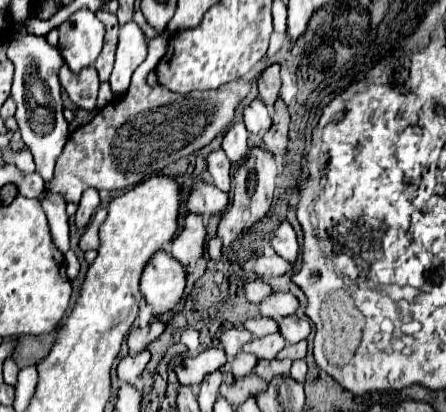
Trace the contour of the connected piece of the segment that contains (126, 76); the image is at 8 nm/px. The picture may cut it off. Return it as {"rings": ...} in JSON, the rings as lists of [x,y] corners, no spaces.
{"rings":[[[134,21],[120,25],[116,63],[108,81],[114,97],[122,95],[128,89],[132,73],[144,59],[146,59],[146,37],[142,29]]]}

